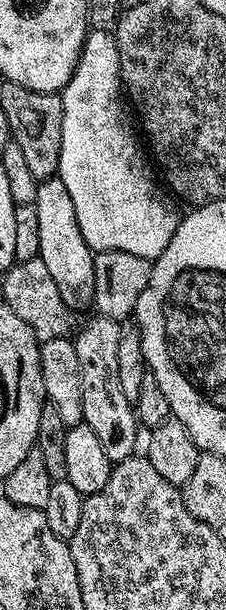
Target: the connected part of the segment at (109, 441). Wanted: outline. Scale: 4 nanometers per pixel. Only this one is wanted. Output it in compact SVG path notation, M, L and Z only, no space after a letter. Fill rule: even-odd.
M93 314L82 328L80 325L76 329L72 337L75 354L79 357L79 382L83 386L81 418L83 423L91 426L91 430L95 430L111 462L126 460L138 451L139 425L135 404L127 398L127 394L123 394L123 386L119 386L119 338L122 327L122 321Z

